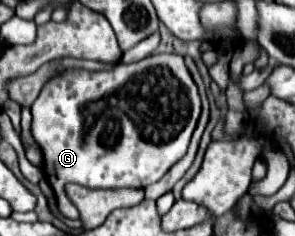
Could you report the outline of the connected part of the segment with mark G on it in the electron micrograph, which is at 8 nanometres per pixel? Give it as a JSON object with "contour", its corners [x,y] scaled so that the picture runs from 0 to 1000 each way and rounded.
{"contour":[[[515,229],[461,271],[400,263],[393,288],[353,305],[251,288],[169,331],[108,441],[108,576],[142,627],[149,746],[190,822],[197,890],[224,924],[264,932],[264,881],[231,847],[224,780],[380,805],[495,797],[536,771],[631,653],[671,492],[671,373],[603,229]]]}

